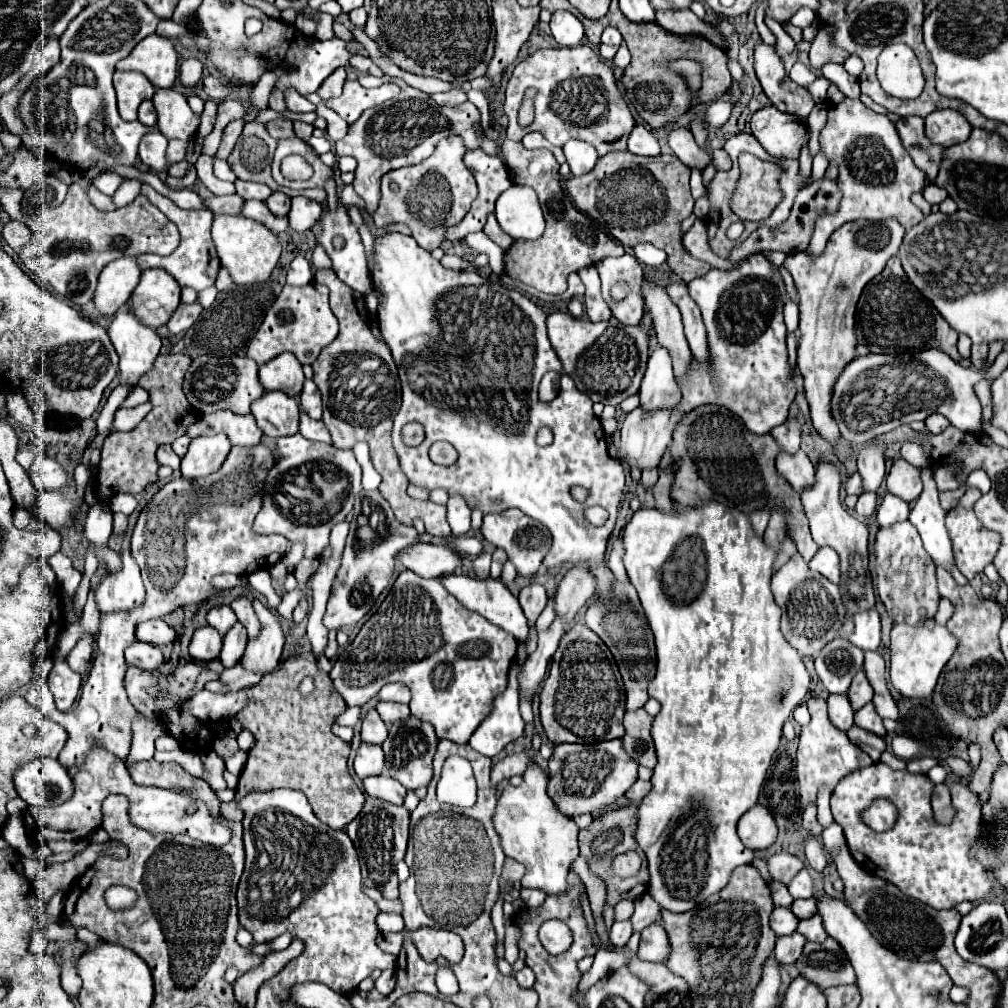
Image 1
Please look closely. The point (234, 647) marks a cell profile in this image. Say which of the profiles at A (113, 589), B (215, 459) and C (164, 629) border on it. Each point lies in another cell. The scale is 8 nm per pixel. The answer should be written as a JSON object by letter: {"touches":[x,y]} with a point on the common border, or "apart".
{"A":"apart","B":"apart","C":"apart"}

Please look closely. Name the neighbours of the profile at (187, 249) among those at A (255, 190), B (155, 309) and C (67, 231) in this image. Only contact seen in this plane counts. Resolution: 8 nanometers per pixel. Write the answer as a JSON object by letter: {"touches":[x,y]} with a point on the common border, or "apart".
{"A":"apart","B":{"touches":[167,272]},"C":{"touches":[166,219]}}

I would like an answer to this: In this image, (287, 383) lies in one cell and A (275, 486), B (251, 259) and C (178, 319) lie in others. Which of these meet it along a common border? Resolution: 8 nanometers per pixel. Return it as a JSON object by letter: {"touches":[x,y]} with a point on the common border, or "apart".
{"A":"apart","B":"apart","C":"apart"}

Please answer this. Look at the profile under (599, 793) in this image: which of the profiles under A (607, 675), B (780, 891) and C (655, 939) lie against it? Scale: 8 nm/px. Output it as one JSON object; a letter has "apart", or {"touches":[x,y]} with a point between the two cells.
{"A":{"touches":[586,744]},"B":"apart","C":"apart"}

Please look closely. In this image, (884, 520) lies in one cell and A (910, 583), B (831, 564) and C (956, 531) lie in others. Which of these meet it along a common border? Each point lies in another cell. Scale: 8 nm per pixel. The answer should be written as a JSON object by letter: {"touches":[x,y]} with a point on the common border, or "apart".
{"A":{"touches":[893,524]},"B":"apart","C":"apart"}

